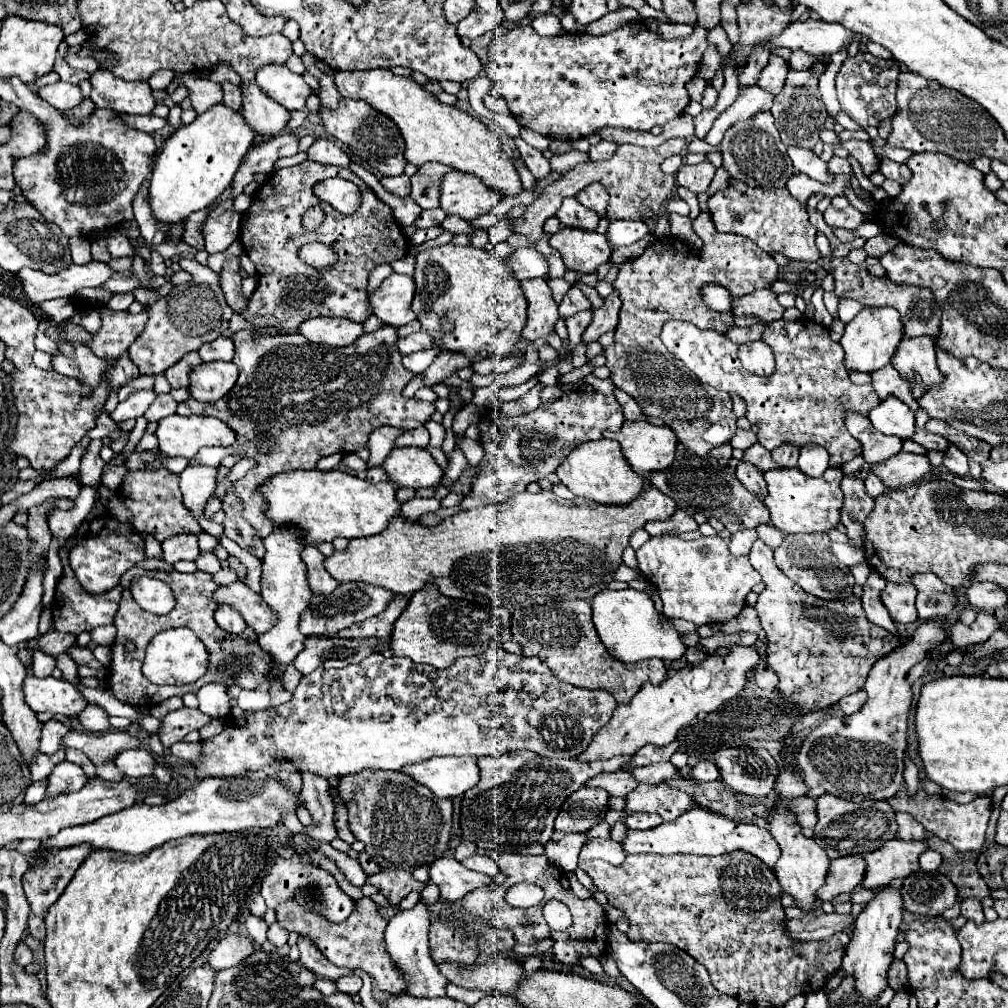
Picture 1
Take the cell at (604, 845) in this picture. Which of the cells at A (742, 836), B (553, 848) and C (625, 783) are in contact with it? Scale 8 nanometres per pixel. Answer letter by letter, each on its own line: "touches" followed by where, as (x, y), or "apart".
A: touches (622, 848)
B: touches (580, 849)
C: apart

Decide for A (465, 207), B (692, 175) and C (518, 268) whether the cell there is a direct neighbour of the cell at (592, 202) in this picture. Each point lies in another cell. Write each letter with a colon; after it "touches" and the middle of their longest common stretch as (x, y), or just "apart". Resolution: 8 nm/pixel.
A: apart
B: apart
C: apart

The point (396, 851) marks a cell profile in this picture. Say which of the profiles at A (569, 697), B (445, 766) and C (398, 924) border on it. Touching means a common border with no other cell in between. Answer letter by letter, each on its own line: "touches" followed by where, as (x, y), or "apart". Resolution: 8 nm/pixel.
A: touches (370, 768)
B: touches (425, 785)
C: apart

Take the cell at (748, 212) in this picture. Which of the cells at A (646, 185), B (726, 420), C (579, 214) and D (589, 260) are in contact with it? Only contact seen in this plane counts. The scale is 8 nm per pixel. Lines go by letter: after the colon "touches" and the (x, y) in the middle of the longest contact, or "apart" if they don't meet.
A: apart
B: touches (746, 238)
C: apart
D: apart

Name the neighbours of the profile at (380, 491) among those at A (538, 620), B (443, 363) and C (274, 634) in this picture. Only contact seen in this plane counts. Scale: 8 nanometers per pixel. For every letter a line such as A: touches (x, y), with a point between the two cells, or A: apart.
A: apart
B: apart
C: touches (296, 526)

